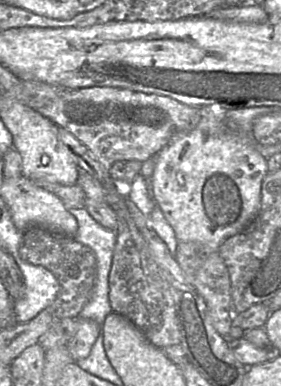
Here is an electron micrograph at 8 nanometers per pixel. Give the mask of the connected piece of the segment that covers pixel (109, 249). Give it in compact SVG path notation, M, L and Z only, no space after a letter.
M71 208L68 209L68 211L71 215L75 217L78 225L74 238L78 242L89 246L95 253L97 262L96 284L98 288L98 293L104 295L105 288L108 288L109 273L111 270L113 252L115 249L115 232L113 230L104 228L88 213L85 208Z

